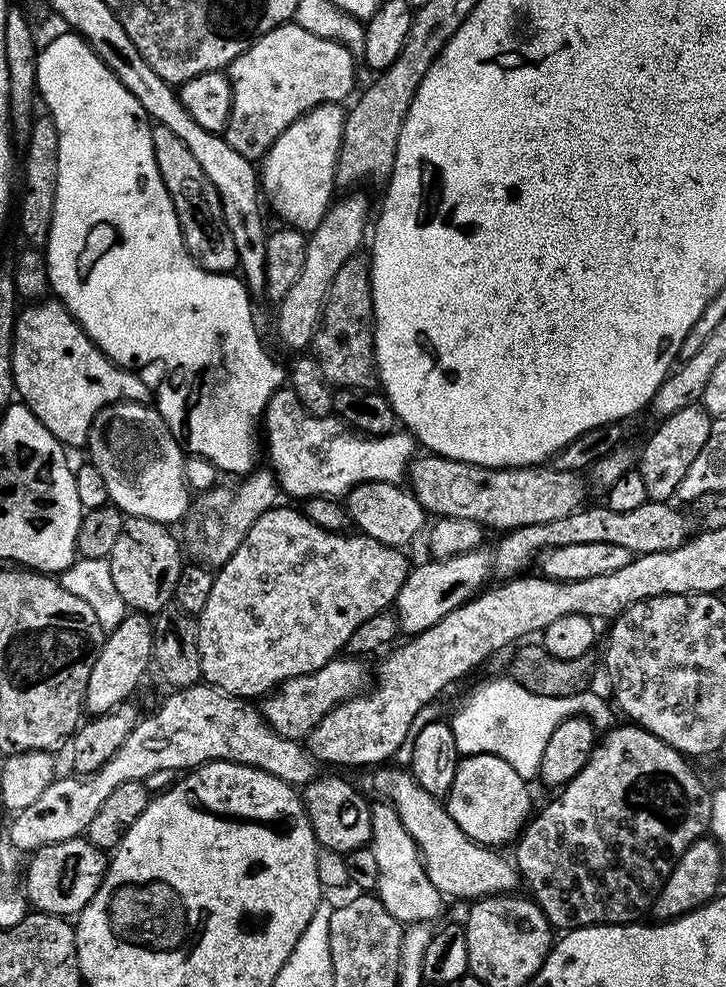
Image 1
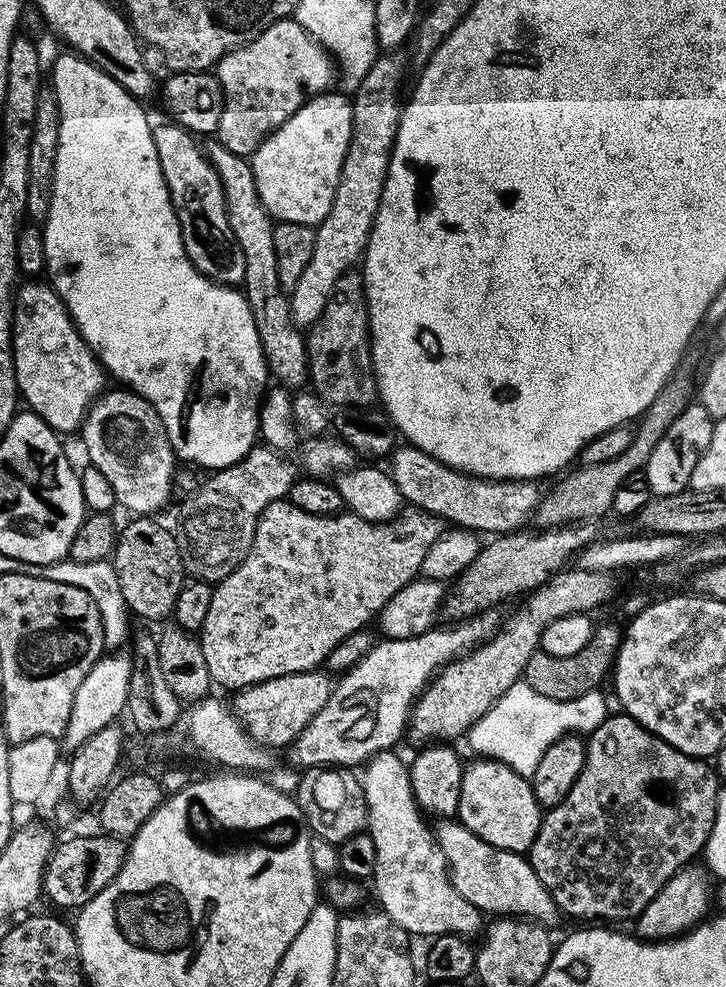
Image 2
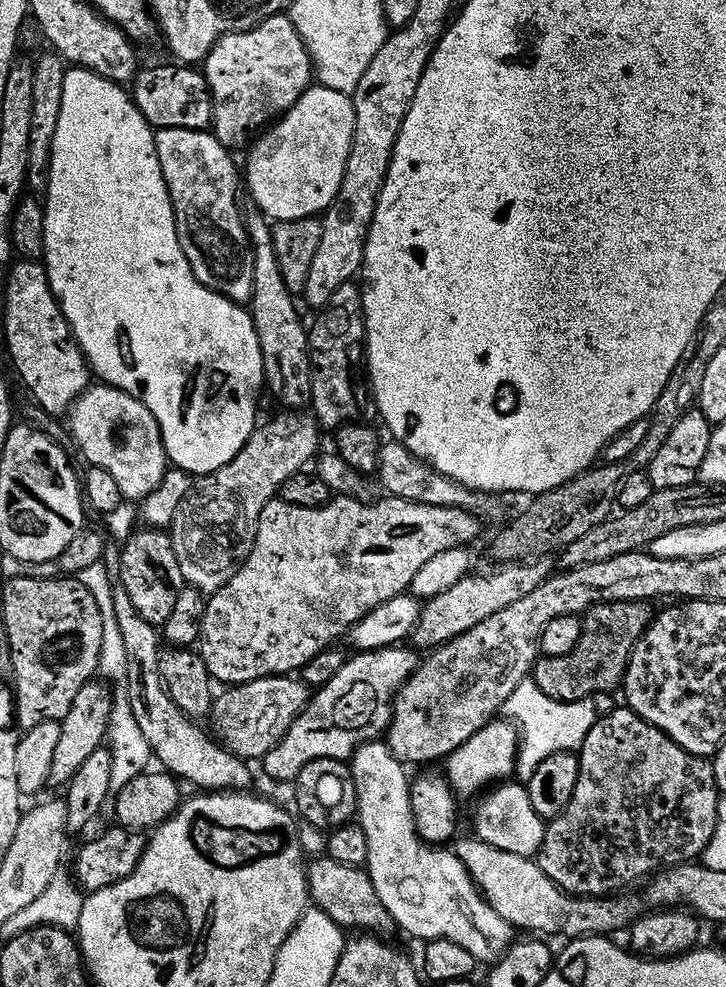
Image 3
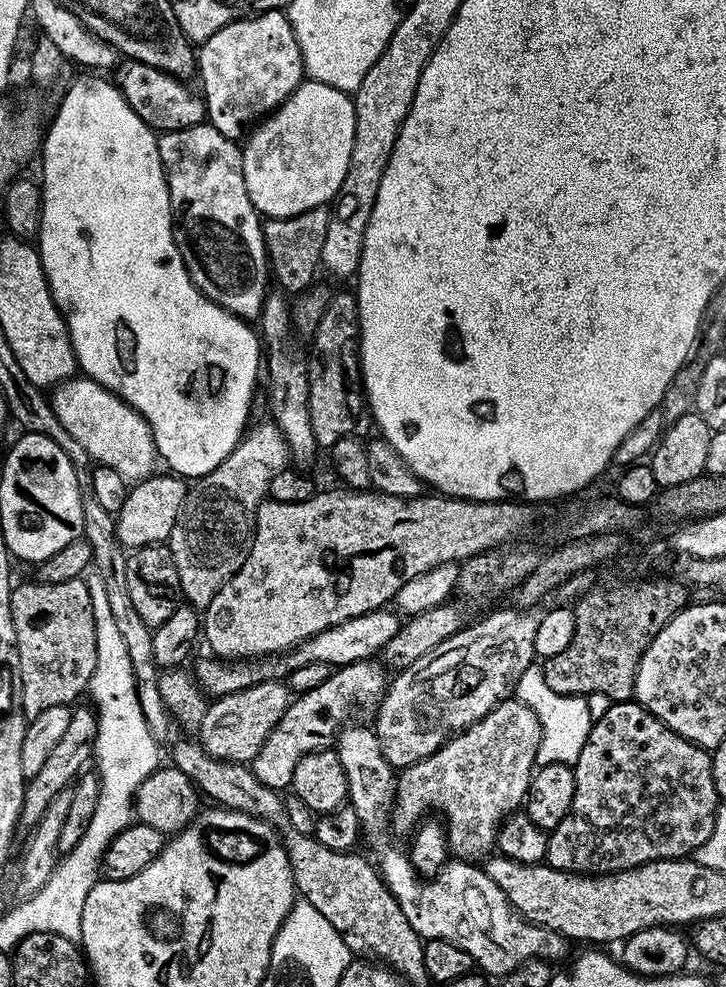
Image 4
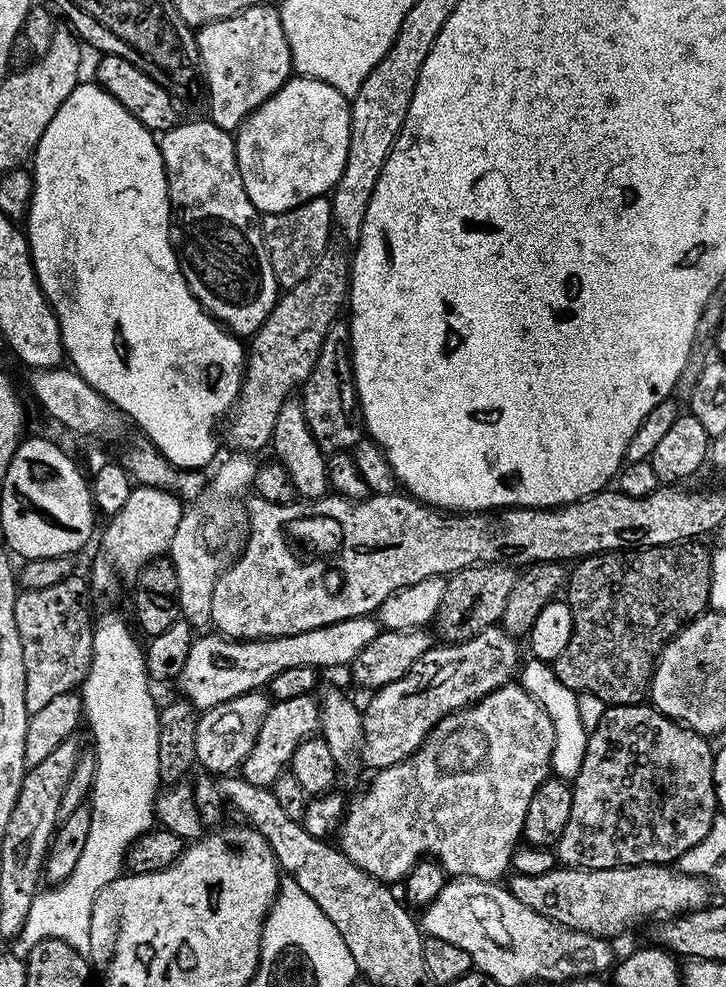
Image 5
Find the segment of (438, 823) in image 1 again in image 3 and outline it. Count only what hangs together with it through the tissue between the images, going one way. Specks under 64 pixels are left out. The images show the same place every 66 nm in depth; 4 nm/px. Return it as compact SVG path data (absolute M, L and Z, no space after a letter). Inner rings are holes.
M477 838L457 839L454 844L456 857L466 866L470 878L498 914L513 929L525 928L528 934L548 936L603 936L616 934L619 928L627 929L641 915L640 900L632 894L610 896L571 896L563 892L536 864L533 857L522 857L507 850L496 849Z

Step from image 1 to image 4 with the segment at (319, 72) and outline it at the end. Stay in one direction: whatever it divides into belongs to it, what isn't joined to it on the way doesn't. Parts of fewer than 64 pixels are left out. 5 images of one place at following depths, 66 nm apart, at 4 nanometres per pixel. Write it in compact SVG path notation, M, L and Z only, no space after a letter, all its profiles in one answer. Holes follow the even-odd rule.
M280 10L245 16L243 20L230 22L210 34L210 38L206 38L198 48L198 81L204 87L202 95L207 123L212 124L218 134L226 134L226 138L237 142L243 141L265 116L275 112L305 76L298 38L294 38L288 17Z

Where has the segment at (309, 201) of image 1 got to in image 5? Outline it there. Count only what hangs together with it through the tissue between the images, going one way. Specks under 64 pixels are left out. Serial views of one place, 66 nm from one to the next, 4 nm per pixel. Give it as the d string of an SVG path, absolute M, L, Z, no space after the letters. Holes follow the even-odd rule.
M293 75L235 133L238 170L257 213L285 212L307 200L328 196L342 178L350 146L349 97L313 76Z

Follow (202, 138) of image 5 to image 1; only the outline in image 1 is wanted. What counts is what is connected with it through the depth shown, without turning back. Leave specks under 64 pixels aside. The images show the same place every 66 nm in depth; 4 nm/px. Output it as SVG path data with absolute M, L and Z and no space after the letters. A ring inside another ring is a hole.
M156 124L153 127L152 141L154 158L158 162L162 182L174 202L174 210L178 214L182 238L184 245L188 247L188 253L206 270L231 273L238 265L238 250L234 246L234 238L230 238L230 230L222 214L222 202L210 178L202 174L202 166L198 166L194 154L186 150L182 138L176 137L171 130L166 130L166 126Z

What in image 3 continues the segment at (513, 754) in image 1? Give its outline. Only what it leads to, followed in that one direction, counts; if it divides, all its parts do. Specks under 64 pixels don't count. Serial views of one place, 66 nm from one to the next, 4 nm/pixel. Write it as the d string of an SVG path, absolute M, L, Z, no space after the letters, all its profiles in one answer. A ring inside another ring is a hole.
M531 678L521 682L514 694L510 694L503 711L522 729L522 735L518 740L515 770L515 775L521 781L528 781L530 774L534 774L538 762L542 762L542 758L550 758L550 754L555 752L579 749L581 742L586 738L590 723L590 716L580 712L580 707L581 701L555 700L542 694L542 690L538 690Z

